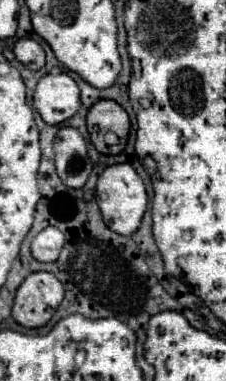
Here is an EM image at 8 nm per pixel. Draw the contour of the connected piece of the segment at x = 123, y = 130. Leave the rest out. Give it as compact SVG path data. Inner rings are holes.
M99 99L87 113L87 131L97 151L111 155L113 149L105 143L105 135L113 131L121 141L125 141L129 135L129 115L117 101Z

